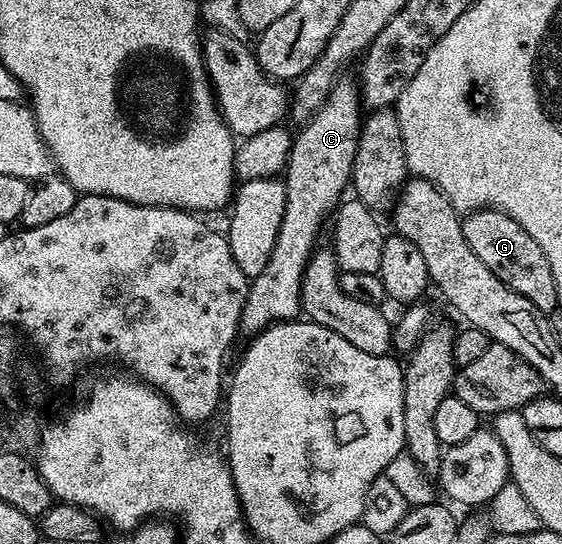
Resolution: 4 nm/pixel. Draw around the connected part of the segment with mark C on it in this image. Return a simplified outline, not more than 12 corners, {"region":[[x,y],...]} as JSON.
{"region":[[340,78],[294,133],[285,218],[240,329],[300,315],[307,263],[351,184],[361,127]]}

